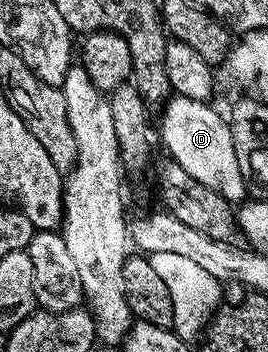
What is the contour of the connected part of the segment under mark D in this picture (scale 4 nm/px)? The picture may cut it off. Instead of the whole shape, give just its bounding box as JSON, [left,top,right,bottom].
[161,95,248,202]

